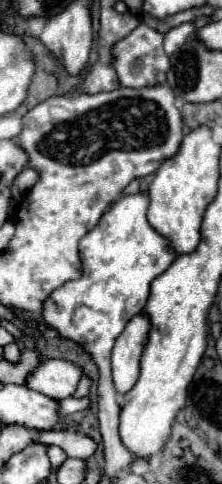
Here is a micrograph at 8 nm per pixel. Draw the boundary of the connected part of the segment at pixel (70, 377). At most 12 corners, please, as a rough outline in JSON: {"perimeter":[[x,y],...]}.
{"perimeter":[[45,360],[27,388],[63,400],[83,370],[69,360]]}

